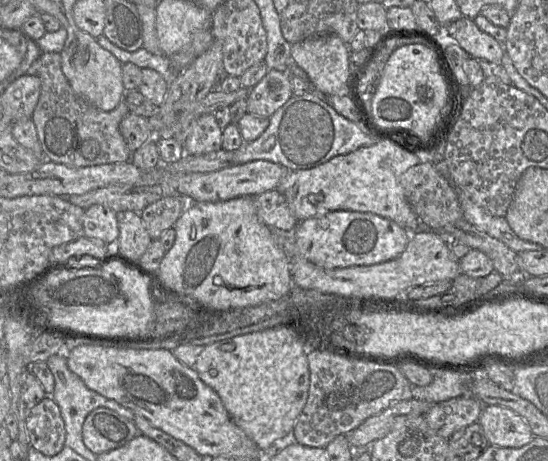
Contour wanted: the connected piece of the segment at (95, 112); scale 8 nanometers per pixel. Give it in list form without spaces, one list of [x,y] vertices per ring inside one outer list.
[[[42,53],[26,74],[36,75],[41,81],[39,101],[31,120],[47,160],[76,168],[130,161],[132,152],[119,130],[120,122],[129,114],[124,100],[112,111],[104,112],[77,96],[62,72],[59,53]]]

